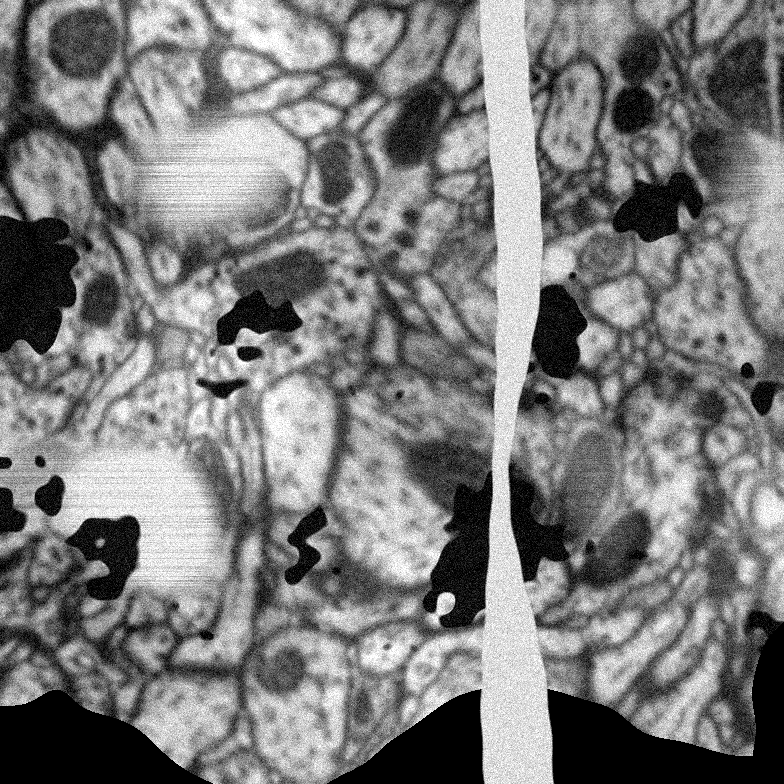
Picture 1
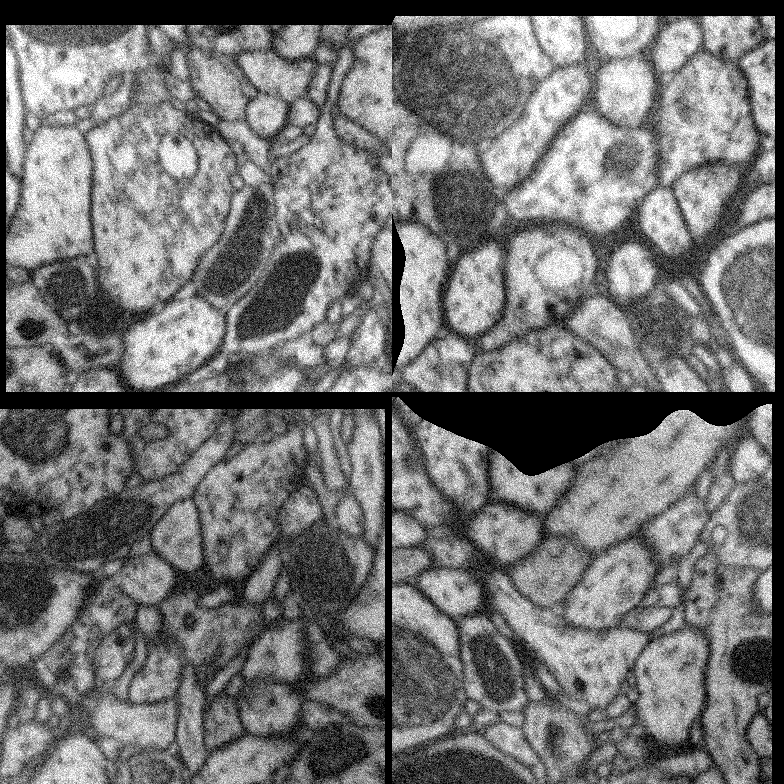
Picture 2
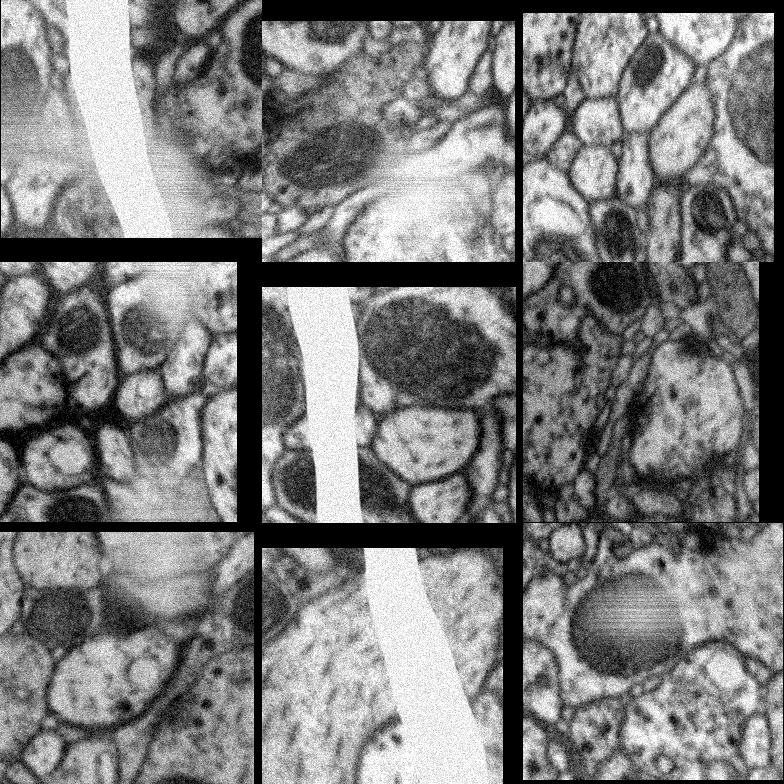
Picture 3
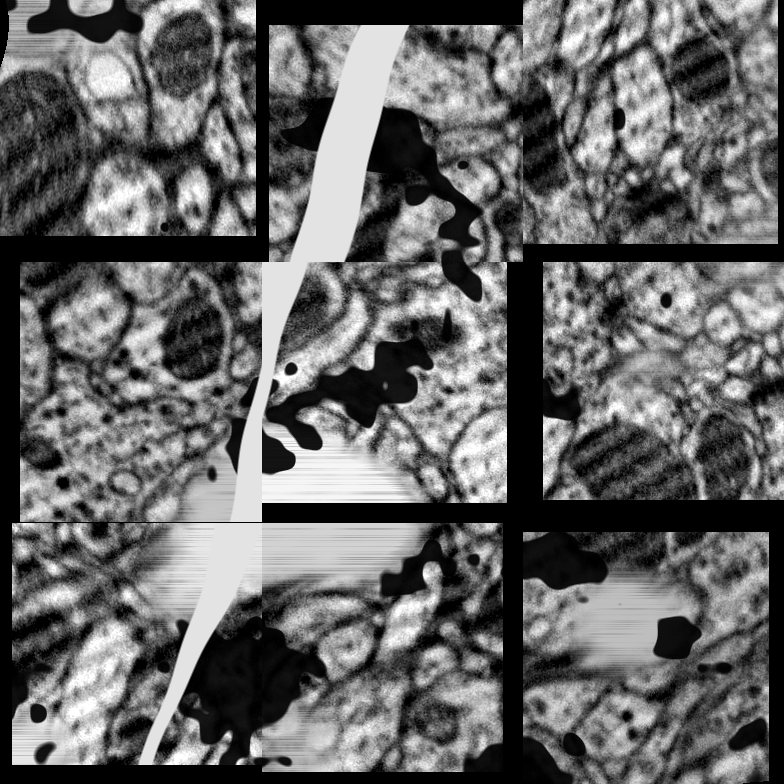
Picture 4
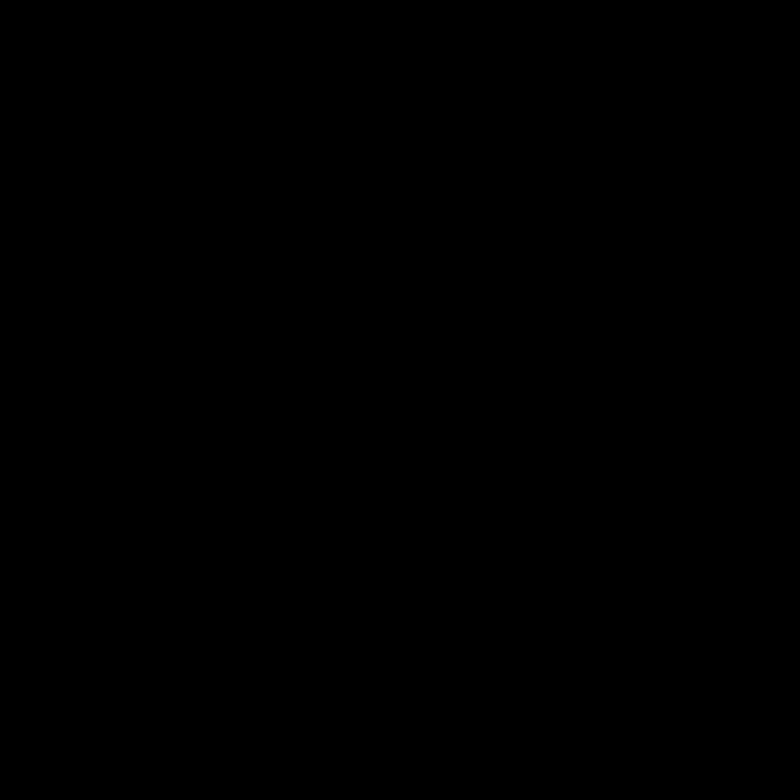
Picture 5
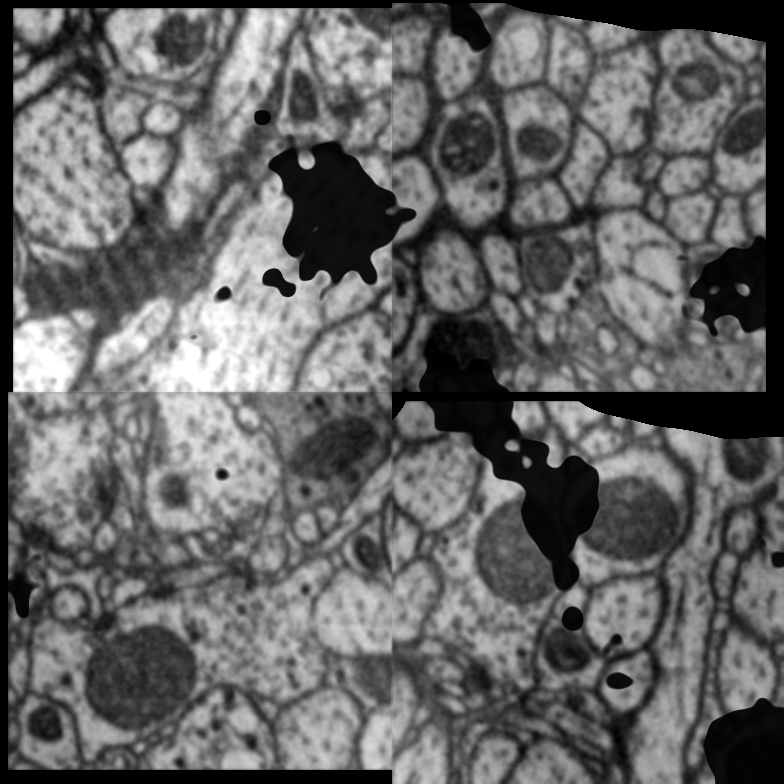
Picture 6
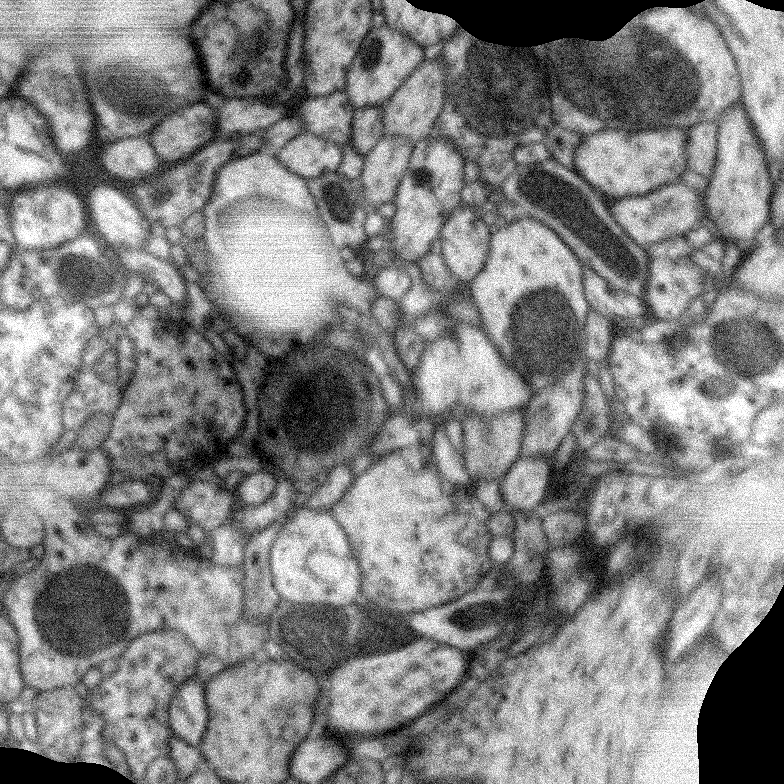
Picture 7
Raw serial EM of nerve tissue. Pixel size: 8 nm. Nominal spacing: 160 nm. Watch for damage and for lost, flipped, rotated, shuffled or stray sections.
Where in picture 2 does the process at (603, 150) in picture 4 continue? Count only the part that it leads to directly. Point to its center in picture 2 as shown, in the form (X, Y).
(590, 666)

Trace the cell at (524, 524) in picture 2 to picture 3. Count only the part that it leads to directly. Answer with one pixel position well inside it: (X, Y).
(635, 180)

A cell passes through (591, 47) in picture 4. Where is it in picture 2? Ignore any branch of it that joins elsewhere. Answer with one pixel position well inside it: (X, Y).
(621, 578)

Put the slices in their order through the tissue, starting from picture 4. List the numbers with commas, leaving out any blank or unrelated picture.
4, 1, 2, 7, 3, 6

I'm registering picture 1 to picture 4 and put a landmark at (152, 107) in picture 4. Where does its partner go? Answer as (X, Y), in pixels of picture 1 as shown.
(65, 85)

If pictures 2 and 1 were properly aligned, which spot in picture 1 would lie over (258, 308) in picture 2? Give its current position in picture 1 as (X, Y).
(584, 570)

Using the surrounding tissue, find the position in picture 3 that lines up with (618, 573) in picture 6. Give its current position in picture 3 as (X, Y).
(403, 405)

